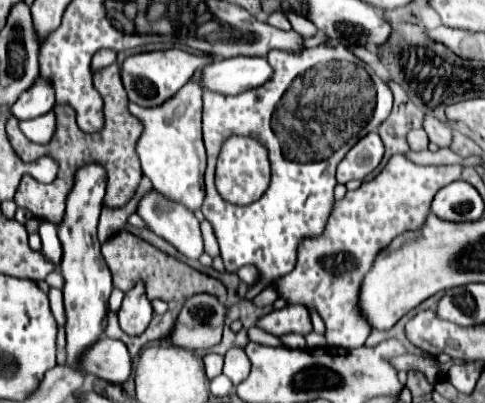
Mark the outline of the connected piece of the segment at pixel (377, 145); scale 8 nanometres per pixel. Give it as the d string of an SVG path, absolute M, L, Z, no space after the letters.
M377 133L365 135L337 167L337 183L365 179L383 159L383 141Z

